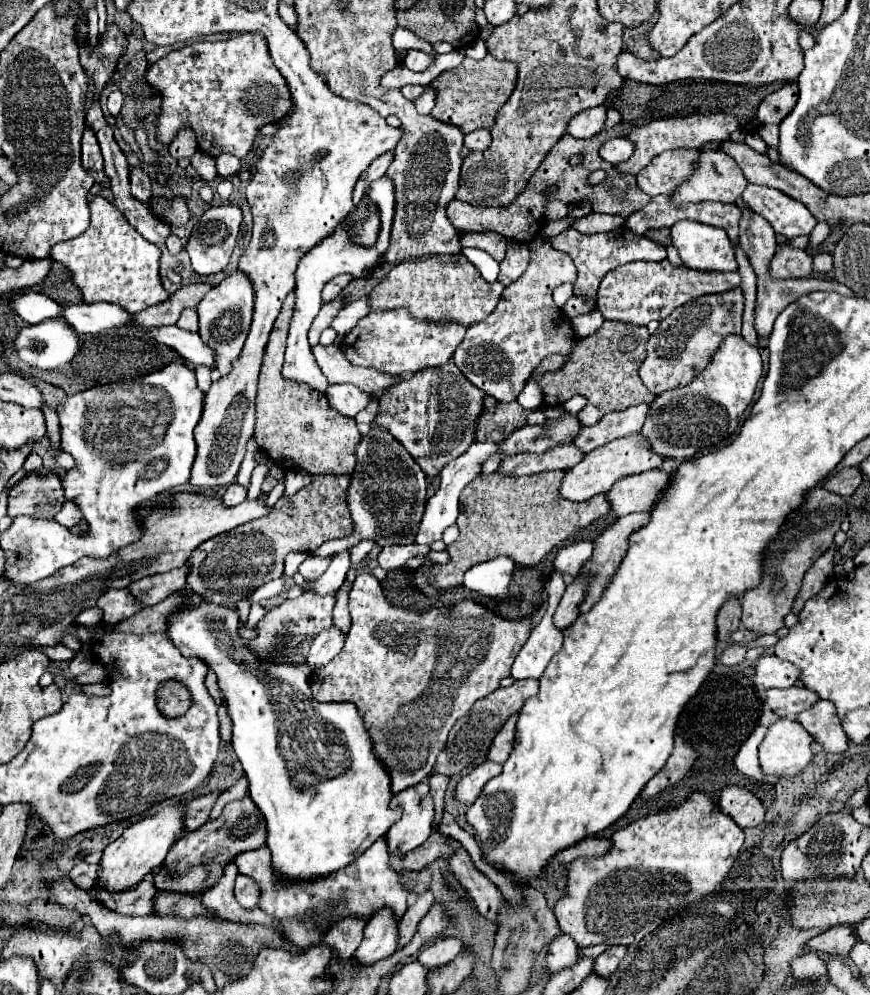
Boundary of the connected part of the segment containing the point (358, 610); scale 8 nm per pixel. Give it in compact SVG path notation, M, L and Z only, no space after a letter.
M359 572L355 576L349 594L349 612L353 622L343 650L323 666L317 676L311 676L313 698L319 702L355 704L359 716L365 718L365 730L377 746L375 752L379 754L379 762L385 762L383 766L391 770L391 792L397 794L429 776L437 754L447 742L451 726L471 710L475 700L497 690L499 682L511 674L511 664L529 638L531 618L517 622L503 620L473 600L461 600L451 608L441 606L417 614L389 604L381 592L381 584L369 572Z

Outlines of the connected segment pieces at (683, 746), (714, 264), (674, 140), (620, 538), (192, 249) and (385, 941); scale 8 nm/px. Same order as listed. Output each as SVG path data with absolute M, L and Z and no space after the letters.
M677 736L675 738L675 750L671 752L667 766L663 766L663 770L659 770L659 774L655 774L655 778L651 778L651 782L647 782L641 796L651 798L655 794L659 794L661 790L665 790L667 786L673 786L675 782L683 780L683 776L691 770L691 764L695 762L695 758L697 758L697 754L685 742L685 738Z
M683 220L671 228L671 236L685 266L693 270L737 270L731 240L723 229Z
M693 114L693 116L685 116L685 118L665 118L665 120L653 120L645 126L637 126L627 134L627 140L631 140L635 144L635 150L631 154L631 158L623 164L617 164L615 168L619 172L627 172L627 174L639 174L657 154L665 152L665 150L675 150L675 148L701 148L705 142L713 142L713 140L729 140L731 132L735 132L739 128L739 122L735 116L729 114Z
M649 512L621 516L593 542L595 544L593 556L581 568L581 574L583 572L595 574L589 584L587 596L581 604L583 614L587 610L591 610L591 606L595 606L595 602L599 602L599 598L603 596L603 586L607 586L607 578L611 578L611 574L615 574L615 566L619 566L619 562L623 560L623 554L627 554L627 538L635 530L639 530L639 526L647 526L647 518L651 518Z
M223 204L223 206L211 206L201 218L199 222L193 226L189 244L187 244L187 252L191 256L191 264L193 270L201 276L209 276L209 274L217 274L221 272L231 258L231 252L235 248L237 242L237 234L239 234L239 226L241 226L241 208L235 204Z
M381 910L363 930L363 942L353 954L353 962L357 966L371 966L387 956L391 956L397 948L397 920L391 912Z

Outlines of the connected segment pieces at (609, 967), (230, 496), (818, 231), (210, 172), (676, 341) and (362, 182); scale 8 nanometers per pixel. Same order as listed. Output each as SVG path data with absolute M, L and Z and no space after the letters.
M609 946L609 948L593 962L593 972L595 972L597 976L609 978L609 976L617 970L617 966L619 966L621 958L625 956L625 952L627 952L627 946Z
M233 484L223 494L223 506L235 506L235 504L243 502L245 498L247 498L247 490L243 490L243 486L239 486L239 484Z
M817 224L817 226L813 228L811 236L809 236L809 246L811 246L811 248L817 248L817 246L827 238L827 234L829 234L829 226L827 226L827 224Z
M197 150L191 156L191 166L195 168L197 174L205 180L205 182L213 182L217 178L217 170L215 170L215 158L203 154L201 150Z
M733 288L721 294L707 294L675 308L675 312L659 322L659 328L647 342L647 358L639 368L639 376L649 392L657 396L667 390L687 386L687 382L691 382L691 378L695 378L695 374L699 374L699 370L711 362L711 354L715 354L727 334L741 334L741 316L741 288Z
M387 152L387 154L379 156L377 160L371 162L371 166L359 176L359 182L355 184L355 192L353 192L353 202L355 202L355 204L363 198L365 190L369 188L369 184L371 184L373 180L381 178L381 176L387 172L387 168L389 168L391 162L393 162L393 152Z

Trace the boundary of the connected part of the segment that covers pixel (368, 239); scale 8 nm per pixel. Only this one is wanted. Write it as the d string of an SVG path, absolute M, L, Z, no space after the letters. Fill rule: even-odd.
M371 206L369 218L363 222L363 226L359 226L359 228L355 230L355 238L357 238L361 244L371 246L371 244L375 242L375 238L377 238L377 232L379 232L379 216L377 216L375 206Z

